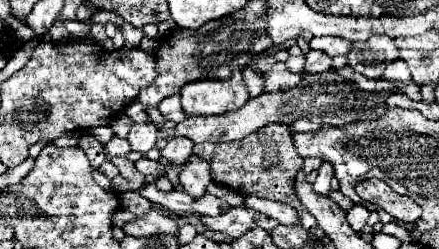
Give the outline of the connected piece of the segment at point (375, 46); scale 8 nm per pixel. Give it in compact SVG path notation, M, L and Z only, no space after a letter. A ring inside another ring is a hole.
M375 35L367 41L353 43L353 49L347 55L347 59L357 73L373 79L381 75L381 63L399 59L399 53L393 39L385 35Z

